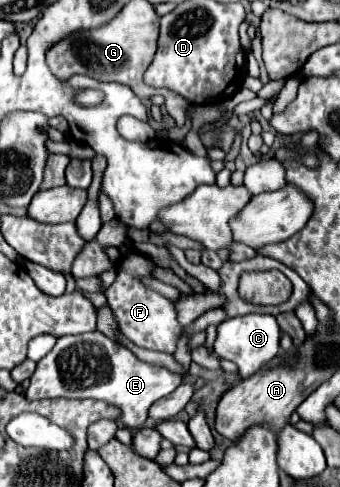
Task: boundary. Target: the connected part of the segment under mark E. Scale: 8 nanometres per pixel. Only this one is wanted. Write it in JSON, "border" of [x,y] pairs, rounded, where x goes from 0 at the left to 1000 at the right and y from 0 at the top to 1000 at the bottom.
{"border":[[[179,690],[156,719],[109,743],[91,789],[74,805],[79,821],[132,817],[274,817],[338,830],[362,846],[356,871],[374,879],[415,879],[432,862],[432,842],[468,817],[497,813],[538,772],[432,743],[415,743],[379,715],[321,698],[315,690]]]}

